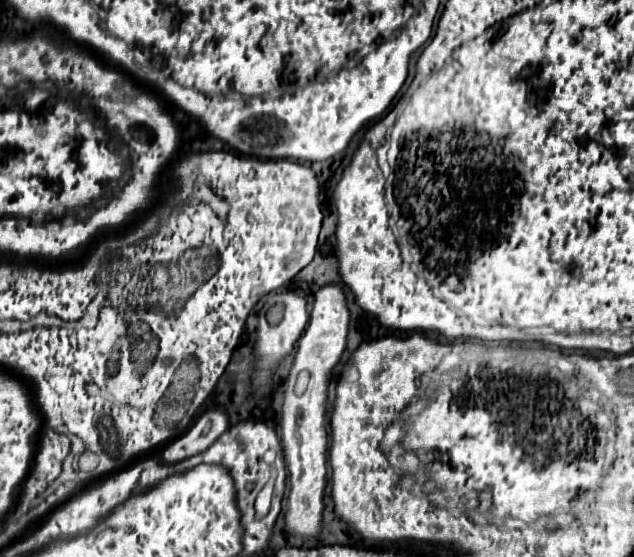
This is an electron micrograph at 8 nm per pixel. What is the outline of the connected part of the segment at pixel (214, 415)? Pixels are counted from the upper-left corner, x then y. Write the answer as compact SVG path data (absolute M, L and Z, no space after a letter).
M220 408L206 410L192 426L182 434L182 438L168 444L168 448L162 450L160 460L164 464L176 464L184 458L190 458L194 454L200 454L208 450L222 432L228 430L228 416Z

